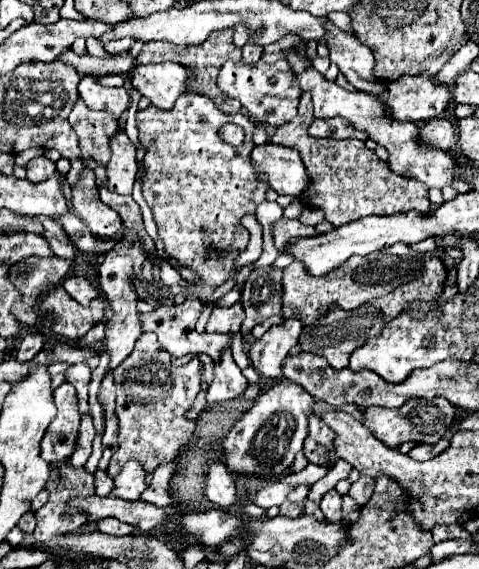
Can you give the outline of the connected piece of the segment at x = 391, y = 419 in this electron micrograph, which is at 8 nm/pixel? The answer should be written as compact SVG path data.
M446 398L434 400L408 400L400 408L378 408L370 406L366 410L366 426L368 430L384 440L388 448L398 448L402 442L418 442L418 444L436 444L454 422L454 406Z

